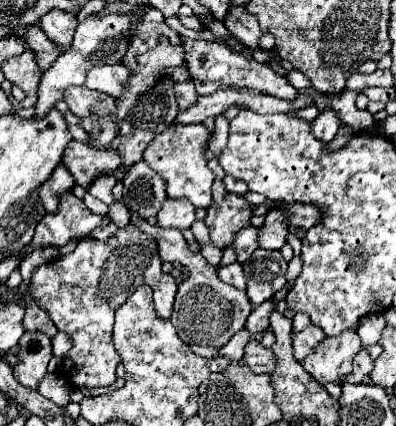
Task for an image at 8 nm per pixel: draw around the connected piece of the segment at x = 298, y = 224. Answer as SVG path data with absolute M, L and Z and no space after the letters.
M291 203L285 207L285 211L293 211L293 227L291 233L297 235L299 239L305 237L305 233L317 225L321 221L321 213L313 207L313 205L305 205L305 203Z

